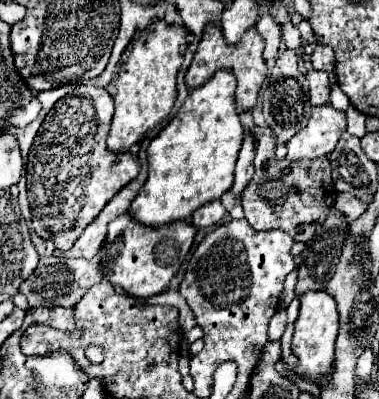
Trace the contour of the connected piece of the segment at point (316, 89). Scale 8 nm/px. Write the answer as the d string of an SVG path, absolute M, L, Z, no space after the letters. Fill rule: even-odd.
M308 71L306 79L310 83L312 105L330 103L330 81L328 81L328 75L324 71Z

